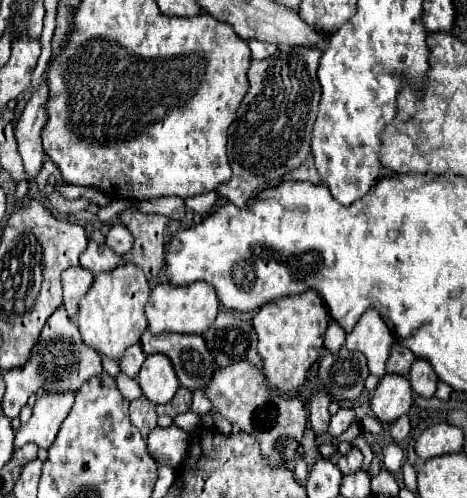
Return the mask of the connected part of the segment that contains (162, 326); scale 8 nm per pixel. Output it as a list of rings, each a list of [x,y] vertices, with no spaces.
[[[193,282],[189,286],[171,286],[171,284],[157,284],[151,292],[151,298],[145,308],[149,330],[153,334],[203,334],[211,324],[213,318],[219,314],[219,302],[215,296],[213,286],[207,282]]]

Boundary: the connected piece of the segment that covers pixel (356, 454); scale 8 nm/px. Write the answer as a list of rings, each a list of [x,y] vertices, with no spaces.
[[[353,448],[347,456],[339,456],[337,466],[341,468],[343,474],[355,474],[363,466],[363,454],[359,448]]]

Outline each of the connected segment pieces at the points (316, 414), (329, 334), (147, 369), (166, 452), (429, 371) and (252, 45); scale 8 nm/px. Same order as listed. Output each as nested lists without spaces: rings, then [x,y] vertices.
[[[315,392],[313,400],[311,400],[311,414],[309,414],[309,422],[311,422],[311,428],[315,432],[315,436],[327,432],[329,428],[329,396],[325,392]]]
[[[329,322],[329,328],[325,332],[325,348],[329,352],[337,352],[339,348],[343,348],[345,342],[345,332],[341,330],[341,326],[337,326],[337,322]]]
[[[163,354],[147,356],[145,366],[141,368],[137,380],[143,390],[143,396],[153,404],[169,402],[179,388],[175,370],[173,370],[169,358],[165,358]]]
[[[177,426],[155,428],[155,430],[147,436],[149,454],[151,454],[159,464],[167,464],[167,466],[173,468],[173,470],[177,470],[179,464],[187,458],[189,442],[191,442],[191,436],[189,436],[185,430],[177,428]]]
[[[415,360],[411,366],[411,372],[409,372],[409,382],[411,382],[411,388],[417,396],[433,398],[439,380],[437,380],[433,366],[429,366],[429,362]]]
[[[247,40],[247,44],[249,44],[249,50],[251,50],[251,56],[253,56],[253,58],[267,58],[267,56],[271,56],[271,54],[277,50],[277,46],[271,44],[271,42]]]

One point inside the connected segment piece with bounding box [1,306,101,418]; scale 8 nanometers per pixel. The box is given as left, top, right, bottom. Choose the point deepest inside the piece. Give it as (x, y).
(60, 356)

